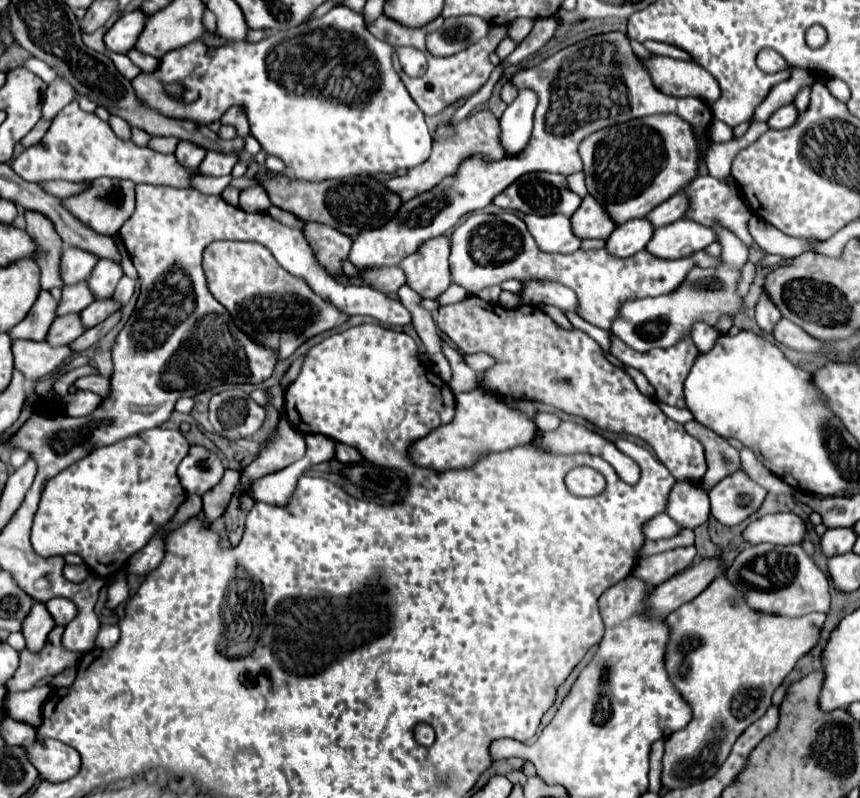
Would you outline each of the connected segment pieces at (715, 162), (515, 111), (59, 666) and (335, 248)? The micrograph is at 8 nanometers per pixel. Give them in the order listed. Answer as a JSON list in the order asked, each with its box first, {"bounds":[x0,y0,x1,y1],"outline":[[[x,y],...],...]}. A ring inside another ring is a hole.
[{"bounds":[705,122,769,180],"outline":[[[753,122],[751,128],[741,138],[735,138],[725,144],[709,144],[709,150],[705,156],[709,174],[717,180],[725,180],[729,176],[729,168],[731,168],[731,162],[737,156],[737,152],[747,148],[749,144],[753,144],[767,130],[769,130],[769,126],[765,122]]]},{"bounds":[501,90,537,154],"outline":[[[519,90],[519,96],[507,106],[501,116],[501,136],[507,154],[521,152],[531,136],[533,110],[537,106],[537,94],[533,90]]]},{"bounds":[7,626,79,691],"outline":[[[55,626],[53,632],[48,634],[43,652],[31,653],[24,648],[19,653],[20,664],[17,672],[9,680],[7,688],[26,691],[33,688],[42,678],[57,676],[65,668],[77,666],[79,654],[65,650],[61,644],[61,636],[63,636],[63,628]]]},{"bounds":[303,222,353,278],"outline":[[[309,222],[303,230],[317,264],[333,278],[343,274],[343,260],[347,260],[353,240],[327,224]]]}]

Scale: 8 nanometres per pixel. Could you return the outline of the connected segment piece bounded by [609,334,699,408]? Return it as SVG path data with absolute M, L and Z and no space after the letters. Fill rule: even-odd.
M611 334L611 350L609 350L615 358L619 358L623 364L639 370L641 374L645 374L645 378L649 380L649 384L655 388L655 398L659 402L665 402L669 406L675 408L685 408L685 396L683 396L683 382L687 378L687 372L691 370L691 364L695 360L695 354L699 354L697 346L693 344L693 340L689 336L681 338L675 346L671 348L653 348L649 352L635 352L631 350L627 344L623 344L617 336Z

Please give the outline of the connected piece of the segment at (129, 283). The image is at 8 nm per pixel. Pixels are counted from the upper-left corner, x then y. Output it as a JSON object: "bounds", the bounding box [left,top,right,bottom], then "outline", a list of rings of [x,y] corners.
{"bounds":[113,276,135,304],"outline":[[[123,276],[123,278],[119,280],[119,284],[117,284],[115,294],[113,294],[115,300],[119,300],[121,304],[127,304],[129,298],[131,298],[131,294],[133,294],[133,288],[135,288],[135,280],[129,278],[129,276]]]}

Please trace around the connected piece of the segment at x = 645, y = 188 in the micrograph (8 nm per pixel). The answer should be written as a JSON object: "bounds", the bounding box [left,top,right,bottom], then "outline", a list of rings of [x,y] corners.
{"bounds":[579,114,703,224],"outline":[[[651,114],[637,120],[629,120],[623,124],[615,124],[609,128],[603,128],[579,146],[579,156],[583,160],[583,172],[589,194],[599,200],[599,204],[605,206],[605,210],[611,214],[611,218],[617,224],[623,224],[631,218],[643,218],[647,216],[655,206],[683,190],[693,178],[697,178],[699,164],[703,158],[703,152],[699,150],[699,140],[691,128],[689,122],[685,122],[681,116],[675,114]]]}

